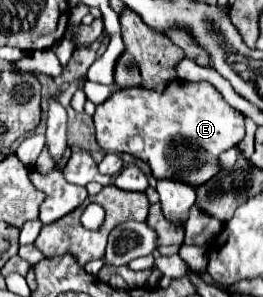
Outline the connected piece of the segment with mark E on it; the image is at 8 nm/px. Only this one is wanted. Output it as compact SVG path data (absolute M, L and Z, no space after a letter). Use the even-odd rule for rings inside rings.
M171 81L163 93L145 89L145 87L133 87L123 89L119 93L113 93L105 103L97 105L97 111L93 115L95 129L97 129L97 143L109 151L109 153L129 153L133 157L143 159L149 163L155 179L183 179L191 183L193 187L199 187L213 179L221 167L219 167L219 155L235 145L241 143L245 137L245 117L233 109L223 95L207 81Z

